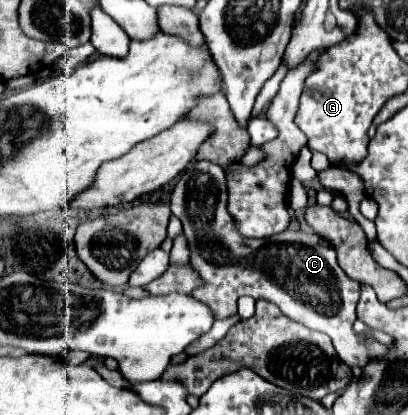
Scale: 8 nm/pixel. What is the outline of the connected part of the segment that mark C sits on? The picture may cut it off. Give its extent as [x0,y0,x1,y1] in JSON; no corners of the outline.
[170,161,388,367]

